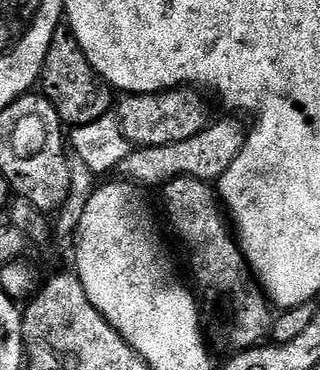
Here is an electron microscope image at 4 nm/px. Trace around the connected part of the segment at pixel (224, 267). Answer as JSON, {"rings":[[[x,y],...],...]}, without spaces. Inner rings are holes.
{"rings":[[[175,178],[163,186],[162,194],[168,222],[180,237],[181,244],[188,249],[188,266],[196,281],[195,289],[210,334],[212,329],[213,336],[228,352],[251,350],[263,343],[269,337],[274,310],[244,259],[244,252],[225,211],[218,205],[217,191],[202,180]]]}

